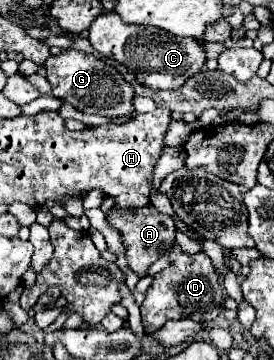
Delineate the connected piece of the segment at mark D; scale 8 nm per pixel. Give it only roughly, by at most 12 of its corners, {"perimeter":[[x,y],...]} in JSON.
{"perimeter":[[179,245],[141,305],[145,331],[213,321],[223,285],[205,253]]}

